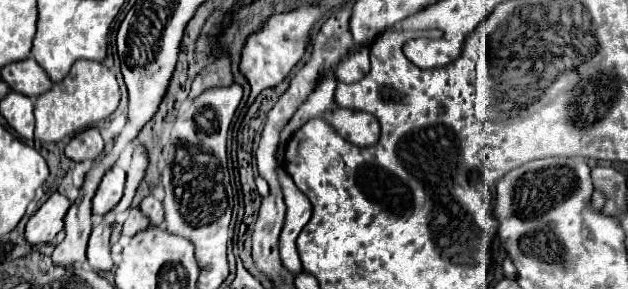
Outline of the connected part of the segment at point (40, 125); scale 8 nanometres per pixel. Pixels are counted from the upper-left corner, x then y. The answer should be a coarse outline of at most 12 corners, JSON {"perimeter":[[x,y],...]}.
{"perimeter":[[77,60],[35,100],[35,138],[59,142],[109,118],[115,74]]}

